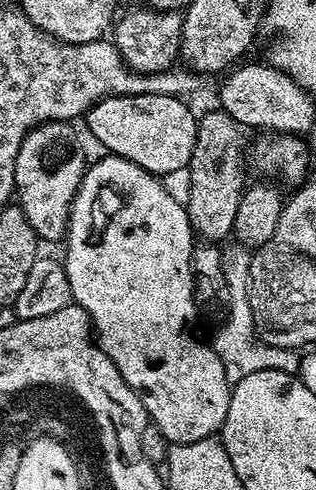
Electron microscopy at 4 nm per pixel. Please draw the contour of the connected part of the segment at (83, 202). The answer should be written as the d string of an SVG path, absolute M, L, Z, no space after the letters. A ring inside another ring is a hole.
M109 153L103 154L103 159L98 159L89 164L86 168L86 175L82 179L82 184L72 205L70 206L70 221L66 226L64 236L64 244L66 243L66 259L64 258L64 266L66 268L67 279L70 282L70 294L73 302L79 307L83 307L90 314L90 322L94 328L94 333L98 341L99 347L104 349L104 353L108 353L108 357L116 365L116 369L120 369L120 373L124 377L124 381L128 381L131 389L142 398L142 404L146 407L146 413L149 422L160 429L160 433L164 433L164 437L171 444L179 443L195 443L201 439L209 439L217 436L221 432L226 414L228 413L228 405L230 404L230 392L232 384L228 381L228 377L224 373L224 365L220 361L220 357L214 351L213 346L209 342L201 343L196 336L190 332L189 323L193 321L200 310L199 304L194 298L194 269L192 260L194 257L194 249L196 246L196 236L190 226L190 218L186 212L185 206L177 199L172 192L166 191L166 187L161 178L152 174L151 171L145 171L140 165L136 165L132 161L122 159L118 155ZM109 183L118 183L118 187L122 191L126 191L126 207L122 207L110 220L106 223L106 228L102 231L98 243L90 243L90 187L106 187Z

